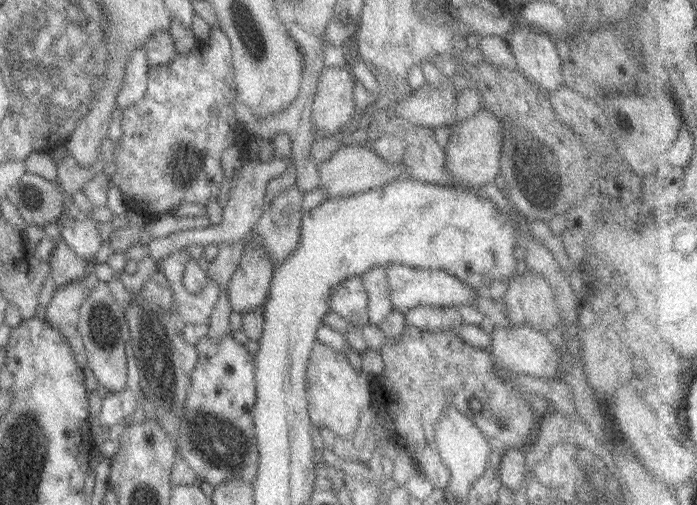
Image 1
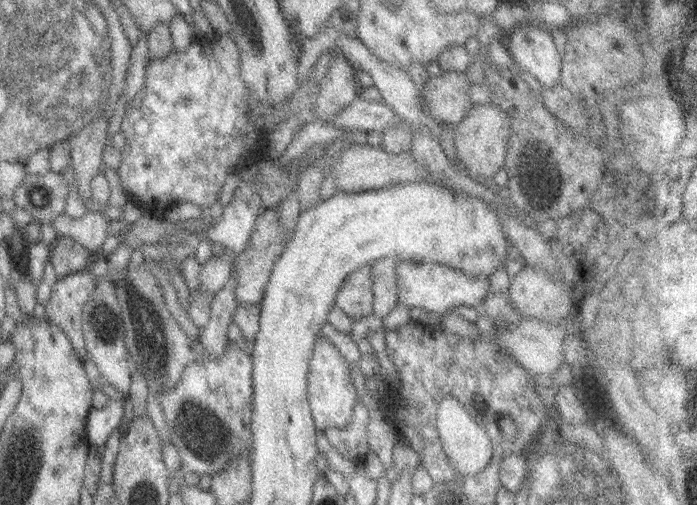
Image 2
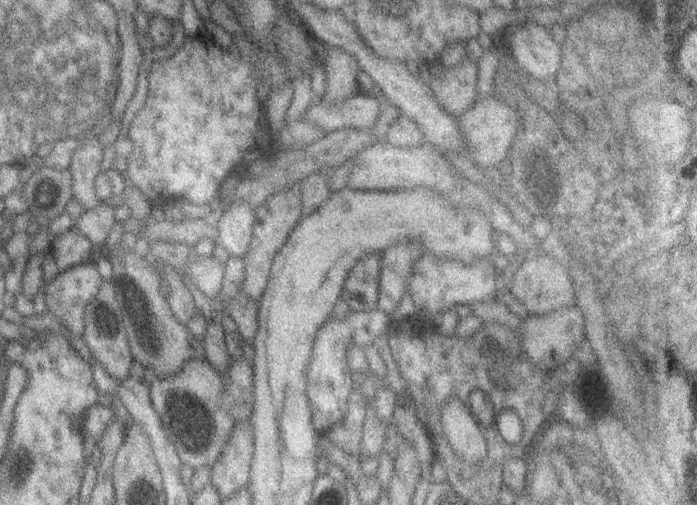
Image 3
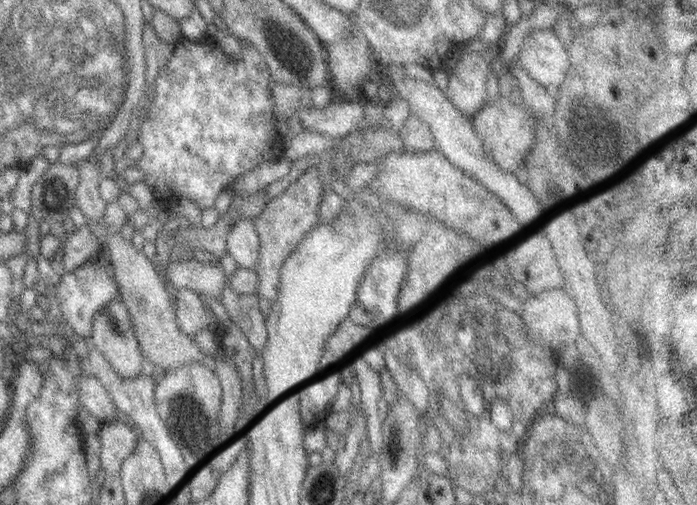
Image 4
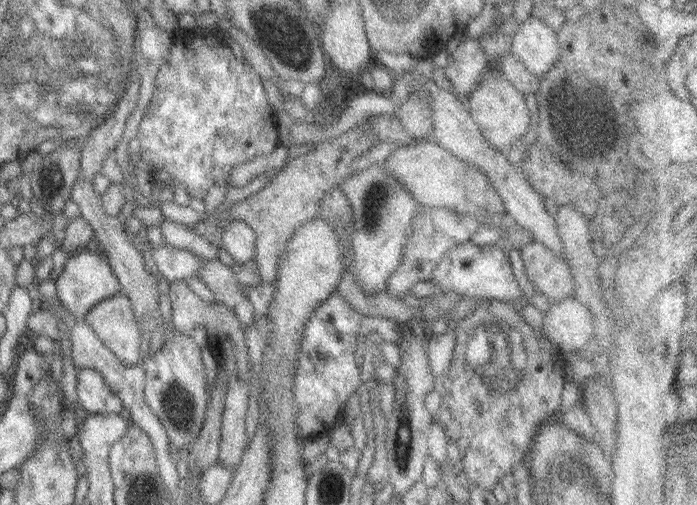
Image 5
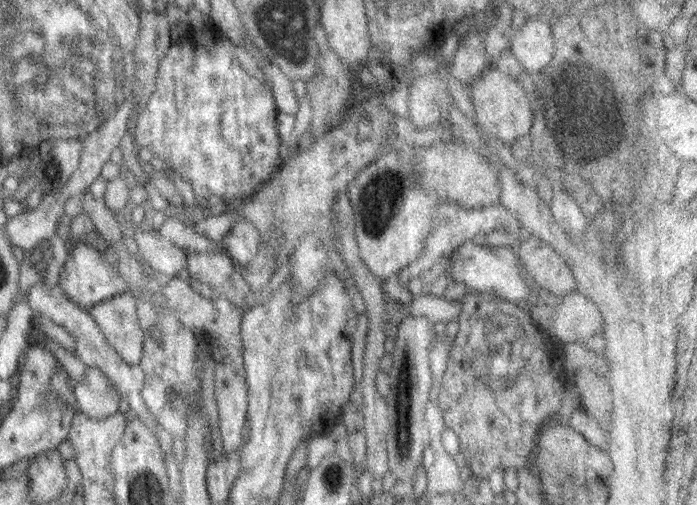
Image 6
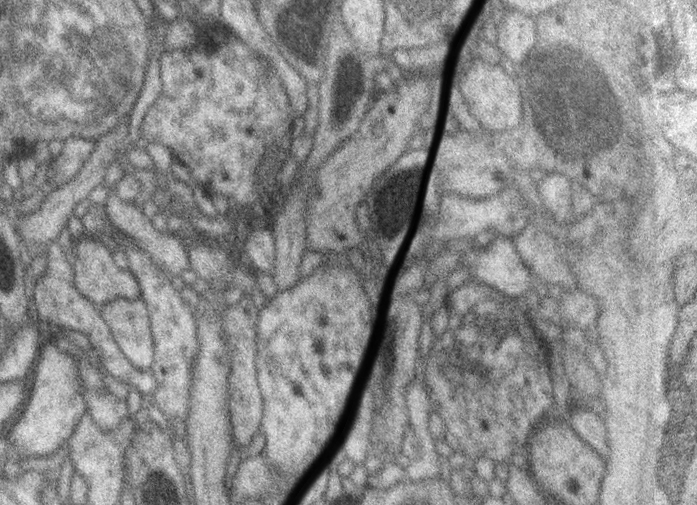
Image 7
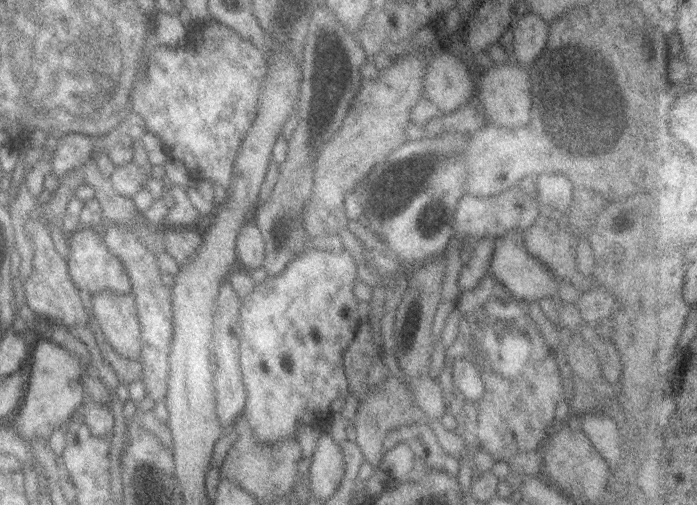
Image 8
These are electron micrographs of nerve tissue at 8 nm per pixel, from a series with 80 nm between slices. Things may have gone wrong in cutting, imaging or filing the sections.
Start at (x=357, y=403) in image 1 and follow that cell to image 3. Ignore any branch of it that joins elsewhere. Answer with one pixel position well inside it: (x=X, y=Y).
(x=329, y=377)

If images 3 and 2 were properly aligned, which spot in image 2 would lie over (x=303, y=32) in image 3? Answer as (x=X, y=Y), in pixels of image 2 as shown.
(x=303, y=32)

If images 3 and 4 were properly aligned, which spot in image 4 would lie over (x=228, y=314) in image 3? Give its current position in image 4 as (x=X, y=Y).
(x=234, y=322)

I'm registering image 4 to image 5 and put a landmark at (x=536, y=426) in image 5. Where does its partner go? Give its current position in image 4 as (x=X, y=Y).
(x=529, y=417)

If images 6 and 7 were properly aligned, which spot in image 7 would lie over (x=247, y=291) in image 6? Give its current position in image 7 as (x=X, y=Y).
(x=263, y=298)

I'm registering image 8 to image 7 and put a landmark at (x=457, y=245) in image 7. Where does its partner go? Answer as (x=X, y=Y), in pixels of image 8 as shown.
(x=465, y=248)

